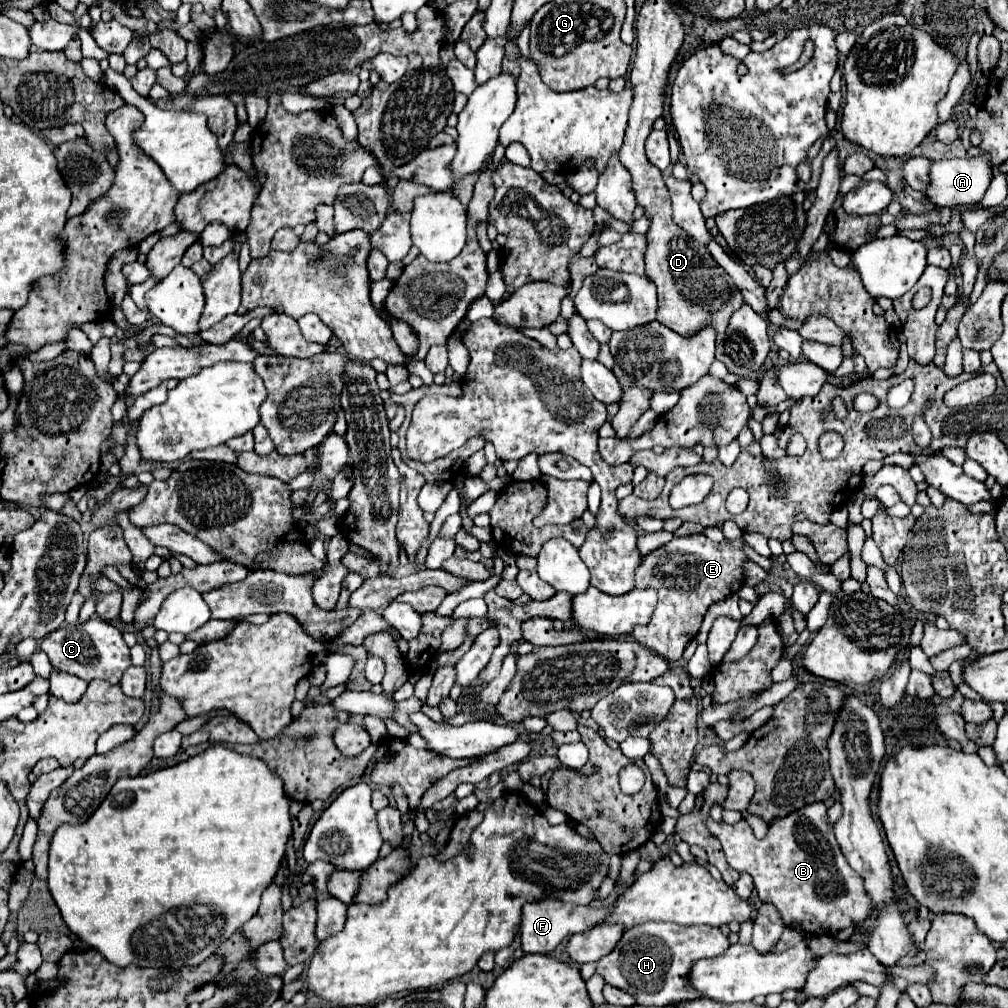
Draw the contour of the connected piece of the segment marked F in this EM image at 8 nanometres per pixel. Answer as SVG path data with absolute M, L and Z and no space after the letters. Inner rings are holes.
M553 896L539 898L539 902L537 900L527 902L527 904L523 904L523 910L521 910L521 946L523 946L523 952L525 954L551 952L551 950L557 948L557 944L563 938L577 934L577 932L585 932L595 922L603 920L609 910L611 910L611 904L607 908L593 910L589 906L575 906L575 904L569 904L569 902L561 902Z

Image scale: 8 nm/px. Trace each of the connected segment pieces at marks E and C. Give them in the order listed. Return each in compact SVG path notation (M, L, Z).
M703 534L675 536L669 544L643 556L639 568L635 570L635 588L653 588L659 594L657 608L645 626L633 626L631 636L667 658L667 662L681 660L685 646L695 638L707 608L731 594L737 594L743 586L743 562L747 556L741 552L743 538L725 540L721 544L711 542Z
M91 618L83 624L61 626L59 630L51 632L41 642L41 650L49 656L53 668L59 668L67 674L73 674L85 682L99 678L109 684L119 684L123 672L131 666L129 646L125 644L121 632L115 626L111 626L109 622L103 622L99 618Z

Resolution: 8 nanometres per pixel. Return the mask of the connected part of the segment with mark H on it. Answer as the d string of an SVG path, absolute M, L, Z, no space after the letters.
M647 922L635 926L623 934L623 954L621 940L617 946L597 962L597 972L609 982L625 992L629 992L637 1004L645 1006L669 1006L671 1002L699 998L687 986L687 970L693 960L719 956L729 948L727 936L713 926L679 926L673 922Z

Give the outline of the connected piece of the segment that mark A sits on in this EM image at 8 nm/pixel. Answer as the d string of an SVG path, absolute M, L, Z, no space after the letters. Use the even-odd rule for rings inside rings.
M989 154L965 156L955 162L933 162L931 164L931 190L923 194L937 206L965 206L977 204L983 200L993 178L993 166L989 162Z

